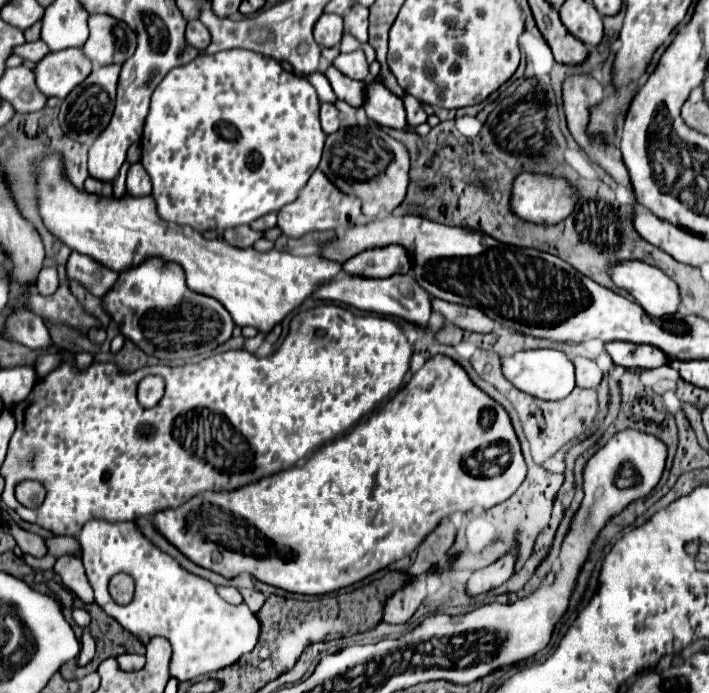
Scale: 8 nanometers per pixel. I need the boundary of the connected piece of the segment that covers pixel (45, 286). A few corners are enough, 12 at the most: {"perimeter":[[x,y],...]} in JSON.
{"perimeter":[[56,266],[40,270],[38,292],[48,296],[58,288]]}

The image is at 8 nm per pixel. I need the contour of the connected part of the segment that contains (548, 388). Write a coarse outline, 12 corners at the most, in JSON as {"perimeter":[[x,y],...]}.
{"perimeter":[[552,348],[502,358],[522,392],[560,400],[576,388],[572,358]]}

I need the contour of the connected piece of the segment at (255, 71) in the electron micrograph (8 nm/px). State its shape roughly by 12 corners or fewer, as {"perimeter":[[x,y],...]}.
{"perimeter":[[232,48],[172,68],[140,140],[160,218],[294,202],[318,94]]}

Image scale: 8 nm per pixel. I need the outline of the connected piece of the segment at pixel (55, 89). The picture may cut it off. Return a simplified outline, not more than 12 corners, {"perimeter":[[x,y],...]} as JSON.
{"perimeter":[[80,48],[34,64],[38,90],[66,98],[92,70]]}

